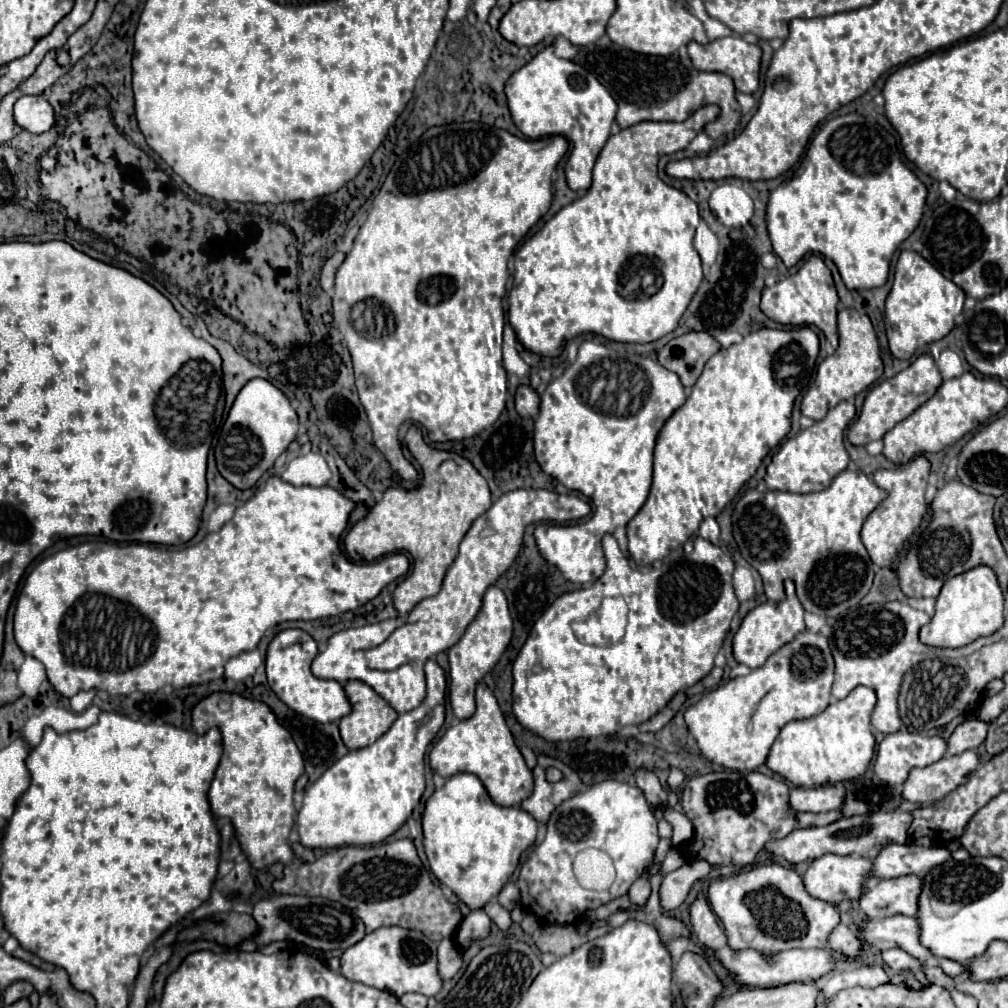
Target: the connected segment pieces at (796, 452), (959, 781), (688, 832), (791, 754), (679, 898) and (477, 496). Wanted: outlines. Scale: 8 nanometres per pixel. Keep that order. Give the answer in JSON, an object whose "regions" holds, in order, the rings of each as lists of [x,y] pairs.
{"regions":[[[[840,402],[836,408],[832,408],[826,414],[824,420],[814,422],[810,428],[802,430],[798,436],[788,438],[780,446],[780,450],[772,456],[772,462],[768,466],[768,476],[766,476],[768,490],[796,492],[796,494],[824,490],[834,480],[834,476],[846,470],[848,466],[848,452],[844,448],[844,430],[854,416],[856,416],[854,404]]],[[[974,750],[962,752],[960,756],[942,758],[926,768],[912,768],[908,780],[904,782],[904,800],[916,804],[934,804],[954,792],[968,780],[968,776],[978,768],[980,754]]],[[[666,808],[664,810],[664,818],[672,824],[674,828],[674,836],[672,836],[672,844],[676,850],[682,850],[684,844],[688,844],[688,840],[692,840],[694,836],[694,828],[692,822],[676,808]]],[[[856,686],[844,700],[832,700],[818,716],[786,724],[770,748],[766,766],[794,786],[820,786],[860,778],[874,756],[876,740],[870,732],[874,706],[876,692],[868,686]]],[[[694,860],[690,866],[682,866],[674,872],[668,872],[660,886],[660,906],[664,912],[672,912],[680,908],[680,904],[686,900],[692,884],[696,880],[706,878],[714,868],[714,864],[708,864],[706,860]]],[[[416,426],[408,430],[406,444],[424,470],[424,484],[411,490],[399,486],[388,488],[370,514],[350,528],[344,538],[346,552],[356,562],[364,562],[366,554],[372,556],[372,552],[404,550],[412,556],[412,572],[404,578],[404,582],[399,582],[394,591],[394,606],[400,614],[408,614],[420,600],[440,592],[442,580],[456,558],[460,540],[472,526],[472,520],[492,506],[488,482],[470,464],[470,460],[456,452],[428,446]]]]}

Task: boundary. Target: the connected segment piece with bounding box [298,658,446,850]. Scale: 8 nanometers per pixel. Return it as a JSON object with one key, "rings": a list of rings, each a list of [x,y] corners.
{"rings":[[[430,658],[426,662],[426,682],[428,682],[428,694],[424,702],[406,714],[400,714],[396,722],[390,726],[386,734],[382,734],[372,746],[352,750],[344,758],[340,758],[334,766],[330,766],[308,790],[304,796],[302,810],[298,812],[298,832],[300,842],[306,848],[338,848],[338,846],[370,846],[380,844],[388,836],[392,836],[412,814],[412,810],[418,806],[424,790],[426,790],[426,776],[424,776],[424,754],[428,744],[436,738],[444,724],[446,716],[446,674]]]}

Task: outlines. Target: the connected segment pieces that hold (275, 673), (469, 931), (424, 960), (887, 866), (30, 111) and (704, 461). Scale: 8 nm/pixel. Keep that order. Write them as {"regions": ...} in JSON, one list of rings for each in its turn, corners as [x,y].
{"regions":[[[[288,628],[282,630],[280,634],[274,636],[274,640],[268,644],[266,652],[266,674],[268,674],[268,684],[276,692],[276,696],[294,712],[316,720],[316,722],[336,722],[344,718],[348,712],[352,712],[352,706],[348,704],[348,696],[342,688],[340,682],[334,680],[322,680],[316,678],[310,670],[312,660],[316,658],[318,646],[314,638],[298,628]]],[[[474,910],[470,912],[458,926],[456,934],[454,934],[454,940],[458,942],[458,946],[462,950],[468,950],[472,942],[476,940],[482,940],[490,934],[490,918],[486,912],[480,912],[480,910]]],[[[378,928],[366,934],[358,944],[348,948],[340,958],[340,974],[352,982],[388,990],[398,998],[408,992],[424,996],[436,996],[442,988],[442,980],[436,970],[436,944],[420,932],[406,928]]],[[[888,844],[876,858],[872,874],[876,878],[896,878],[906,874],[926,876],[936,864],[952,860],[946,846],[914,846],[914,844]]],[[[20,96],[14,104],[14,120],[18,126],[32,134],[44,134],[54,126],[54,108],[50,102],[38,96]]],[[[762,328],[758,332],[752,332],[752,334],[744,336],[744,340],[740,344],[734,344],[730,348],[722,347],[718,354],[714,354],[706,362],[704,372],[698,378],[698,382],[694,384],[694,388],[692,388],[688,400],[684,402],[684,406],[678,408],[666,420],[664,428],[660,430],[660,436],[656,440],[656,450],[654,450],[654,480],[652,480],[652,488],[650,488],[648,500],[638,510],[638,514],[628,522],[628,552],[637,565],[650,565],[656,562],[656,560],[662,560],[664,556],[668,556],[672,550],[680,548],[686,540],[690,540],[698,532],[698,526],[700,526],[700,522],[706,516],[718,516],[724,510],[724,506],[738,494],[738,490],[756,474],[756,470],[762,464],[764,456],[770,452],[768,444],[780,444],[786,438],[786,434],[790,432],[790,416],[792,416],[794,400],[800,394],[802,384],[808,384],[812,380],[814,370],[816,370],[816,358],[818,358],[818,336],[810,328],[798,328],[798,330],[770,330],[770,328]]]]}

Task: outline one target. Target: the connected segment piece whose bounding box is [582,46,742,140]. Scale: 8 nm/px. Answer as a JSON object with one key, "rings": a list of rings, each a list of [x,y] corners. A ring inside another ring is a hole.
{"rings":[[[588,46],[582,50],[582,58],[586,66],[596,74],[596,78],[610,90],[614,100],[618,102],[616,122],[620,128],[634,126],[644,120],[664,120],[664,122],[680,122],[684,116],[696,112],[706,104],[718,104],[720,116],[706,126],[706,134],[710,138],[720,138],[722,134],[734,132],[740,122],[740,104],[736,100],[734,82],[726,74],[718,72],[698,72],[690,62],[682,62],[678,54],[674,56],[644,56],[630,52],[626,48],[610,46],[598,48]]]}

